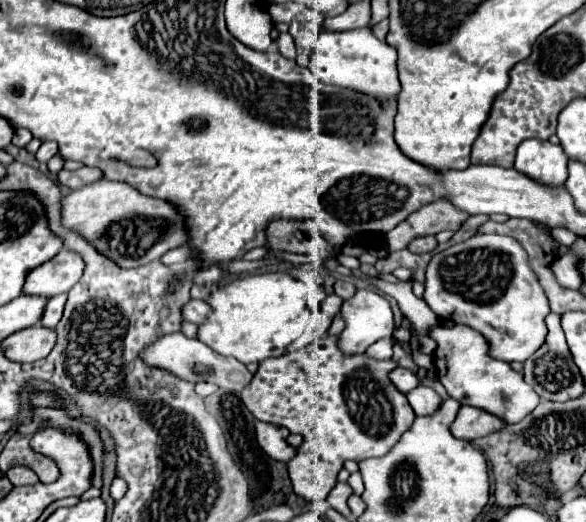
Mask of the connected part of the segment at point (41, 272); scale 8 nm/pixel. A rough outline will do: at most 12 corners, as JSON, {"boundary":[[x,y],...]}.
{"boundary":[[61,250],[31,270],[23,294],[53,298],[79,282],[83,260]]}

